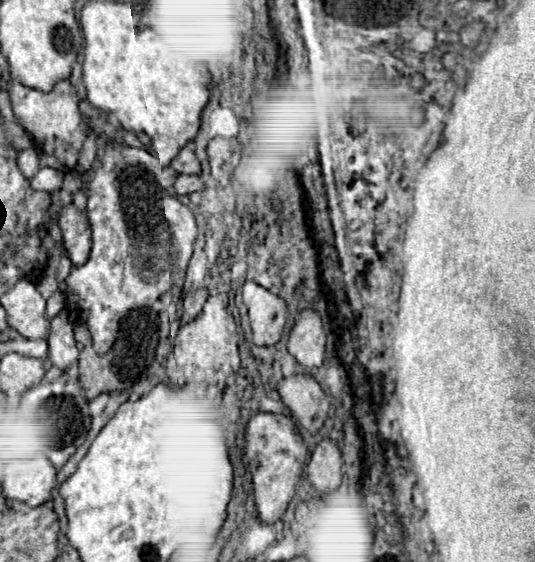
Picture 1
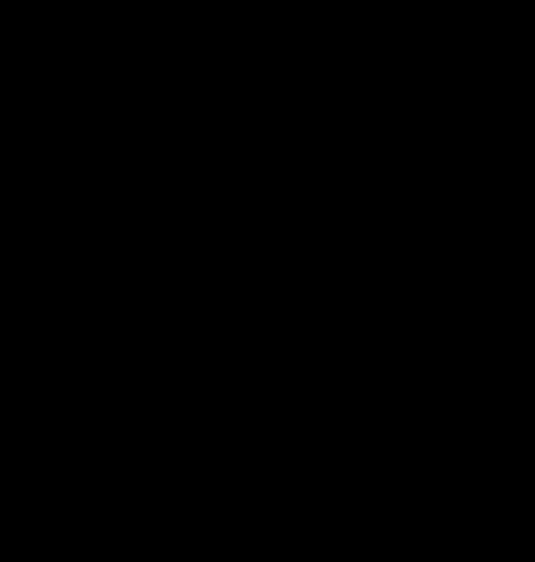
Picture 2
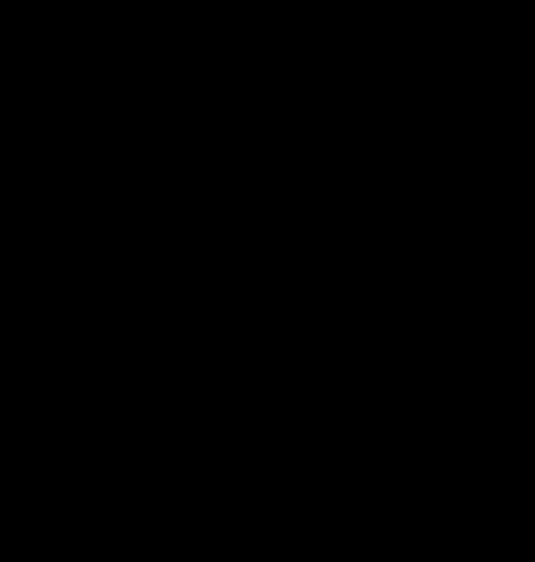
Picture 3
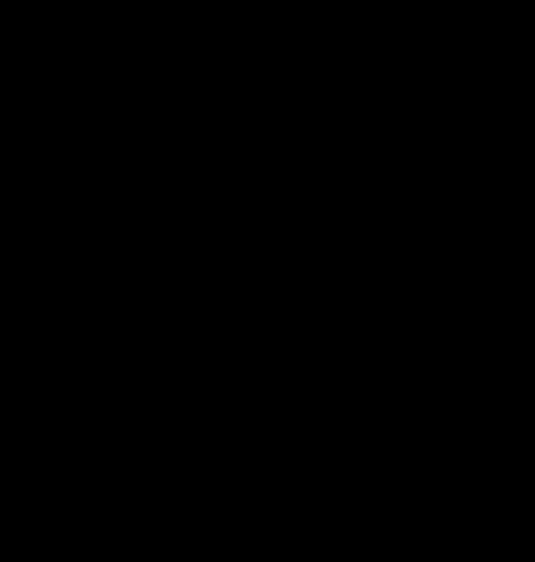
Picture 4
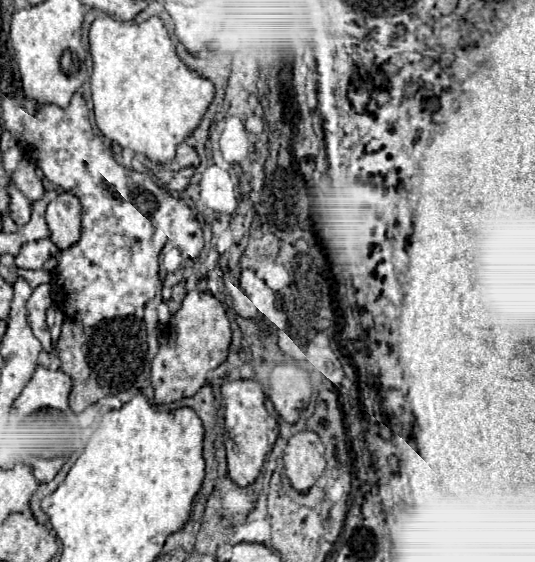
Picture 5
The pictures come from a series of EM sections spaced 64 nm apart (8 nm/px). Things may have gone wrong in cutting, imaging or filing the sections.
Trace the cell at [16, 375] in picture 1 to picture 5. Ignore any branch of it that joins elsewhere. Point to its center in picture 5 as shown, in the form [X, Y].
[16, 362]

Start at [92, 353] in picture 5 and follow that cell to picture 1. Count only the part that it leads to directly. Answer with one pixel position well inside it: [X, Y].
[124, 364]

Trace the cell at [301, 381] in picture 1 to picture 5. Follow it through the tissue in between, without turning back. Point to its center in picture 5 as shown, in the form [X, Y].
[290, 395]

